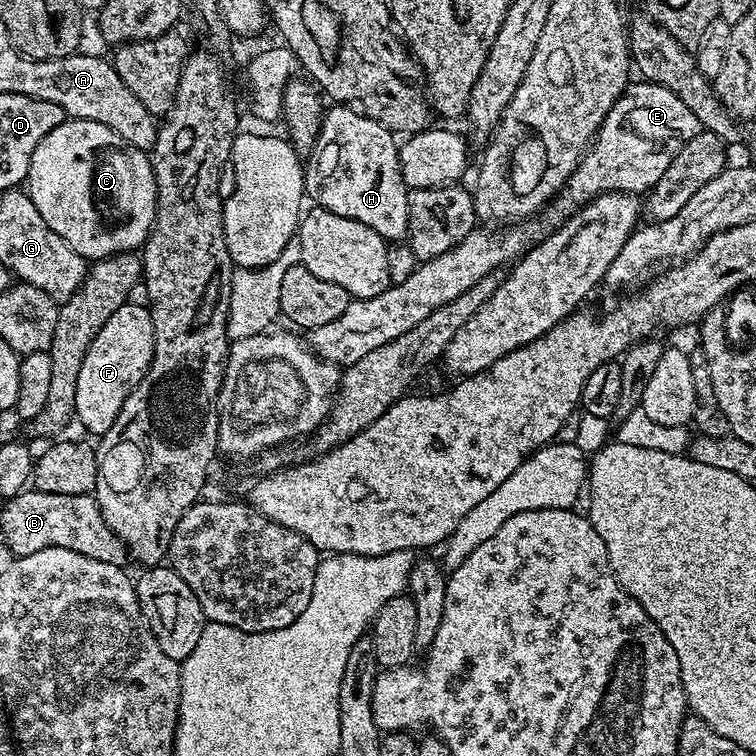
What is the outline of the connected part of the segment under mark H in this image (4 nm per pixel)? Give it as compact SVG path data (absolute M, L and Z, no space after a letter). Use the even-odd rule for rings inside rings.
M332 106L320 124L319 147L311 153L312 161L304 168L304 191L317 208L354 218L370 226L385 241L402 241L409 235L408 193L400 173L400 149L397 137L384 125L352 106ZM369 152L372 156L364 156ZM384 155L384 156L380 156Z

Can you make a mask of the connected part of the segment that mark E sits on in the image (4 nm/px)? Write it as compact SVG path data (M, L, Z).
M629 83L614 102L580 165L547 205L546 213L552 226L563 224L584 205L607 192L647 193L656 185L658 178L666 174L678 150L702 131L698 118L690 114L690 106L686 106L682 98L675 96L666 86L639 83Z

